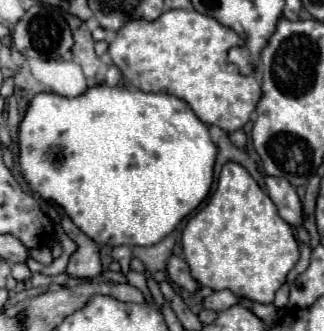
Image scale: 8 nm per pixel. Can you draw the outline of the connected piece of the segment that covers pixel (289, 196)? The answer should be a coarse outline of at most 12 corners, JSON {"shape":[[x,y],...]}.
{"shape":[[264,175],[280,217],[302,223],[302,203],[284,177]]}

